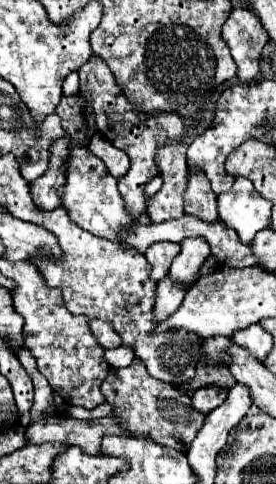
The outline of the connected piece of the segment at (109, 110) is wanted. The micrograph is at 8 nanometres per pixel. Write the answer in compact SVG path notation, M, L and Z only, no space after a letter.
M92 55L80 69L80 93L92 103L94 113L96 113L96 125L104 139L108 139L114 147L124 149L130 157L130 171L126 177L118 181L118 189L122 191L122 197L126 201L126 209L134 215L134 219L140 217L140 213L146 209L146 199L144 199L144 185L158 175L158 167L154 161L154 155L158 147L172 143L172 141L182 141L186 135L186 125L178 115L142 115L142 111L134 111L130 107L126 95L122 95L122 87L114 83L114 75L110 75L106 63L98 57Z

